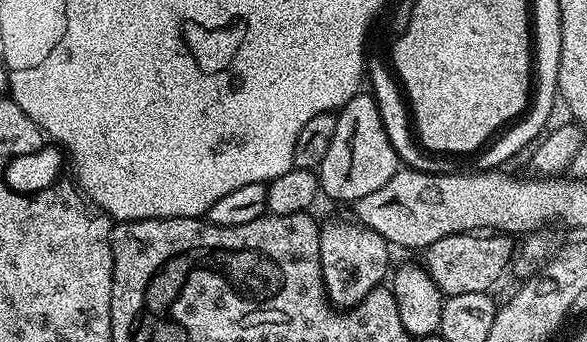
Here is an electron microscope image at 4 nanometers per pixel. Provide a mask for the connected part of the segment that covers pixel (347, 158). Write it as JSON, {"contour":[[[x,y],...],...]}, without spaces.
{"contour":[[[371,94],[350,97],[335,113],[334,139],[318,169],[319,191],[332,200],[355,202],[386,186],[402,163],[387,137],[376,100]]]}

